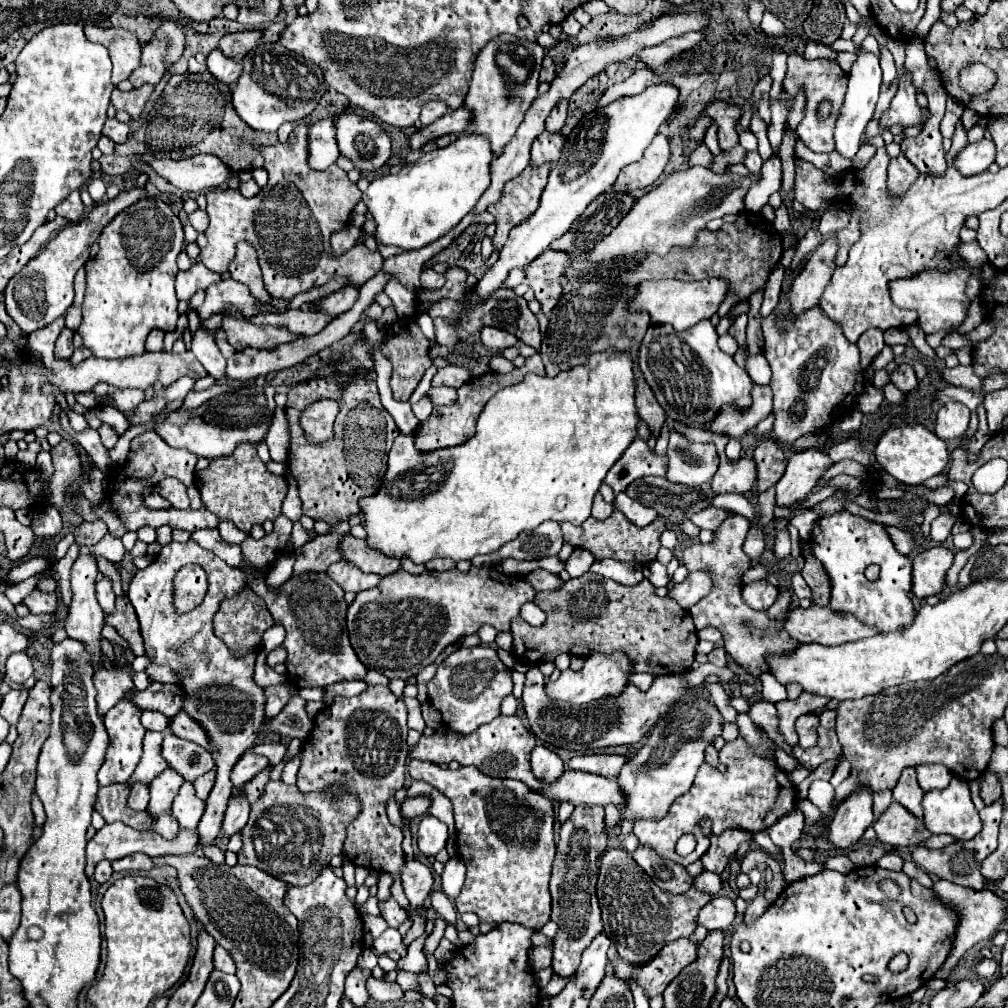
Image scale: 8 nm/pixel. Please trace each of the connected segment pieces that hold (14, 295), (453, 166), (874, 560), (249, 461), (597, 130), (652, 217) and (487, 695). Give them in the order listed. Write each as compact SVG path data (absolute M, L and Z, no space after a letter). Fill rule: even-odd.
M130 188L126 192L120 192L114 200L102 202L90 210L82 220L70 224L68 228L62 228L56 238L52 238L46 248L34 256L16 276L10 278L6 290L4 290L4 304L10 318L22 328L24 334L30 334L38 328L48 326L58 316L62 316L74 300L74 276L78 268L88 260L92 242L100 236L102 228L124 208L128 208L132 202L138 202L146 196L146 188Z
M460 136L446 148L432 150L412 164L404 164L396 176L382 176L370 182L362 194L376 222L376 242L400 250L420 250L446 236L458 222L472 212L490 184L492 150L484 136Z
M844 510L834 512L830 516L818 518L810 532L810 546L832 582L832 596L828 608L858 616L862 624L872 626L882 634L898 632L914 622L916 610L910 596L912 560L910 556L904 556L896 550L884 524L852 516ZM868 564L880 566L880 578L876 582L870 582L864 576Z
M242 444L228 458L212 460L208 468L198 472L196 486L200 486L202 500L210 512L214 512L218 518L230 518L244 532L250 532L254 524L274 520L282 510L282 500L288 490L286 478L272 476L252 444Z
M658 84L650 86L638 96L626 96L612 102L610 106L596 108L594 112L586 114L586 118L582 118L582 122L568 134L560 160L552 164L538 210L528 216L528 220L510 230L508 242L502 248L496 264L490 266L484 276L466 292L464 302L468 308L484 304L486 298L492 296L504 284L512 268L528 266L554 240L564 236L572 228L572 224L584 214L588 204L596 200L602 192L612 188L618 178L618 172L624 166L642 158L644 150L658 134L660 124L670 120L676 108L680 108L678 94L680 92L674 84Z
M692 166L686 170L678 170L674 174L670 174L656 190L650 190L648 194L644 194L634 206L632 210L620 220L620 224L600 242L596 242L596 246L586 254L586 262L588 264L602 264L602 262L612 262L612 260L626 260L632 254L658 254L658 256L666 256L670 252L670 248L680 246L680 248L692 248L696 244L698 232L706 228L706 222L714 220L714 218L722 218L724 214L738 214L744 210L744 196L750 188L752 182L758 180L758 174L754 176L734 176L734 174L714 174L712 170L704 168L704 166Z
M472 646L472 648L458 648L452 652L436 670L436 676L428 682L428 698L440 710L442 722L460 736L474 732L478 726L494 720L500 716L500 704L506 696L512 694L512 668L504 666L498 658L498 652L490 646Z

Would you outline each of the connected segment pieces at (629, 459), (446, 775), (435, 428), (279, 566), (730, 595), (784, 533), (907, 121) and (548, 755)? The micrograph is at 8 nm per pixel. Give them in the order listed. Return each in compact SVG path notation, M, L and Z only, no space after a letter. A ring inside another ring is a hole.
M640 436L634 438L634 442L626 448L626 452L616 460L616 464L608 470L604 482L608 480L608 486L612 486L614 494L628 488L630 482L642 476L666 476L668 470L668 456L658 456L646 440Z
M418 760L414 764L414 778L424 780L438 788L454 806L456 818L456 844L458 856L466 864L466 882L460 896L454 900L460 914L474 912L480 922L500 924L500 922L520 922L534 930L540 930L550 920L550 892L548 878L556 854L554 842L554 808L550 800L540 794L532 794L526 784L518 780L500 780L484 776L476 766L460 766L458 770L442 770L432 762Z
M514 368L510 374L498 374L498 372L488 372L480 378L474 378L470 382L466 382L462 388L460 388L460 396L458 396L458 402L452 404L452 406L434 406L432 414L418 424L416 428L416 448L422 450L422 452L428 452L428 450L436 450L436 448L446 448L446 446L458 446L462 442L466 442L474 430L476 430L476 420L480 416L480 412L484 410L486 402L502 388L506 386L512 386L512 384L518 384L522 380L522 368Z
M284 556L276 562L276 566L272 568L272 572L266 576L266 584L272 586L272 590L278 590L286 584L286 580L292 576L292 564L294 564L294 556Z
M732 514L728 516L716 530L714 530L714 540L710 544L692 544L684 550L684 564L686 568L692 570L706 570L712 576L714 588L708 596L704 596L698 604L690 608L692 620L702 630L704 626L714 626L722 632L724 638L724 648L726 652L742 664L752 676L758 676L760 672L768 670L764 668L764 652L786 652L788 648L796 648L796 640L784 636L784 630L780 628L792 591L785 589L780 592L776 604L770 610L752 610L744 604L740 596L740 576L750 568L750 558L742 550L742 542L746 538L746 532L750 528L750 522L742 514Z
M780 530L776 536L776 546L774 546L774 556L778 562L782 562L790 554L790 536L788 530Z
M906 74L900 78L900 86L890 102L890 108L880 118L880 128L888 130L892 126L902 126L902 128L924 126L930 120L930 116L932 112L916 102L916 88L912 86L910 74Z
M538 744L532 750L532 770L536 778L544 782L552 782L552 780L558 780L560 772L564 772L564 762L558 754Z

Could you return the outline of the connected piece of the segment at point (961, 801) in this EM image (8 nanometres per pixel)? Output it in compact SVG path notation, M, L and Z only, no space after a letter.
M954 778L944 790L926 792L922 806L924 824L932 834L952 834L958 840L968 840L982 828L968 782L960 778Z

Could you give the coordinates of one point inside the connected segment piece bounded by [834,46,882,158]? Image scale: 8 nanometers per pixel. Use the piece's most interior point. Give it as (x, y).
(865, 77)

